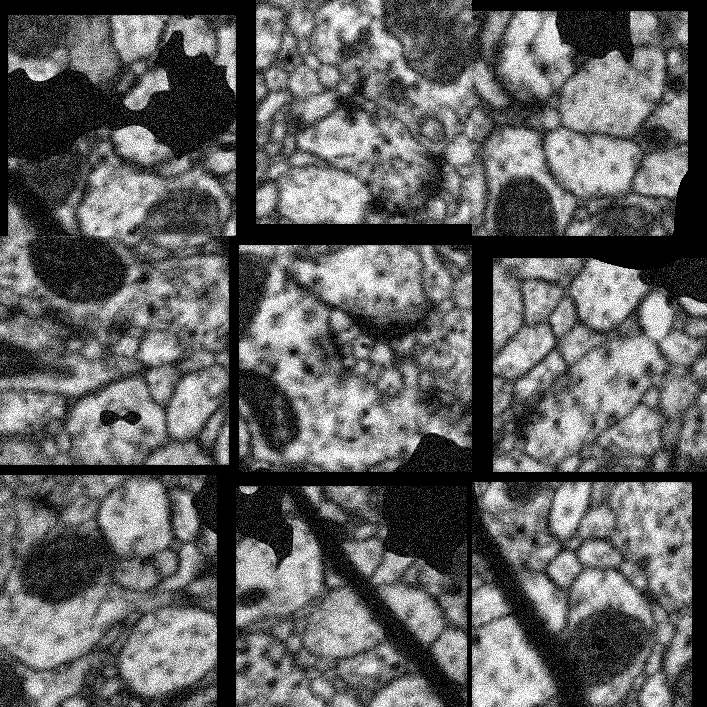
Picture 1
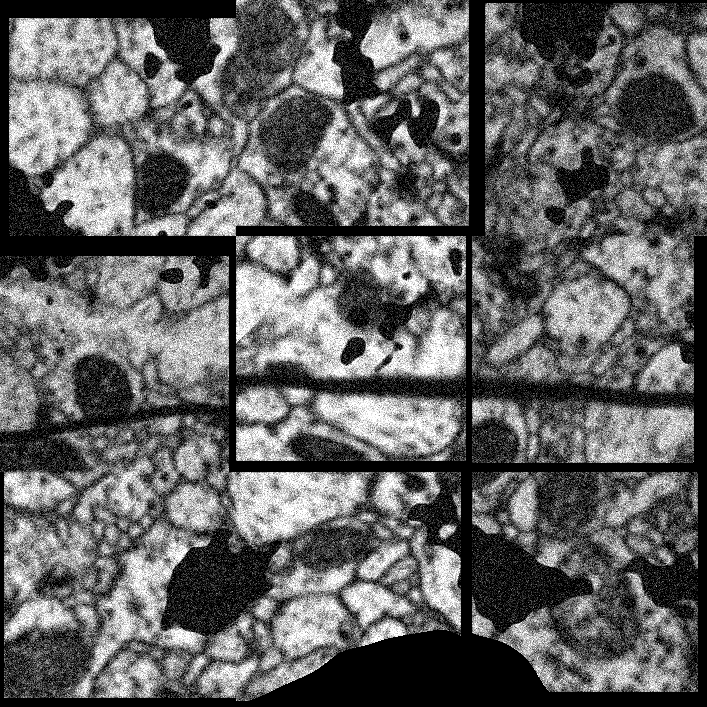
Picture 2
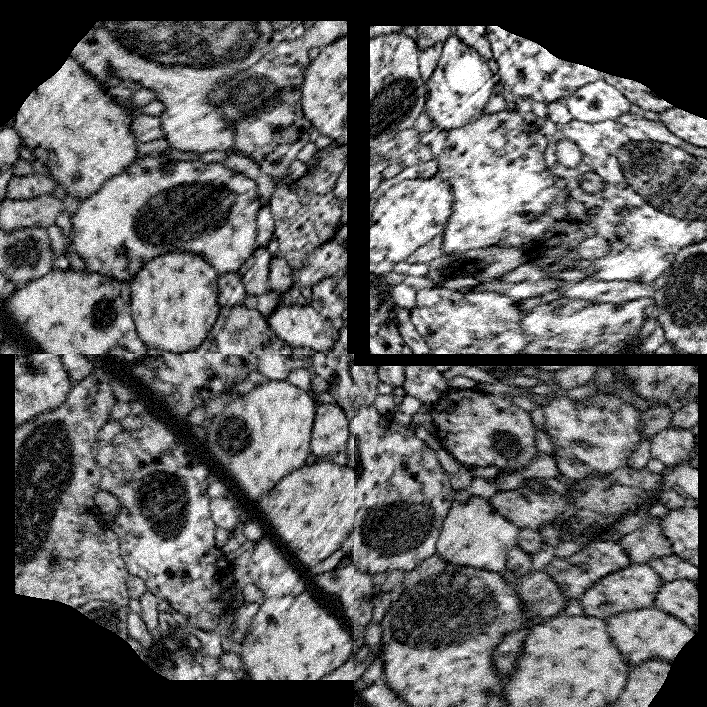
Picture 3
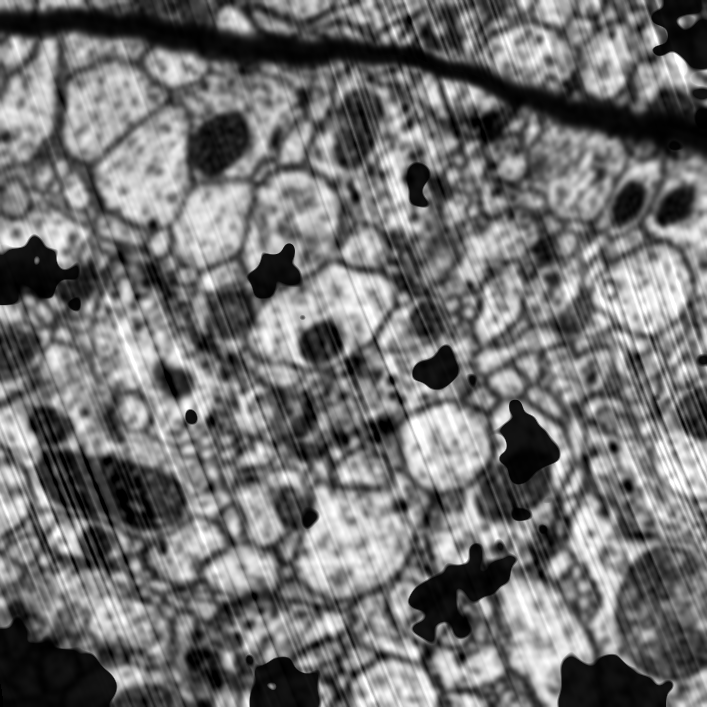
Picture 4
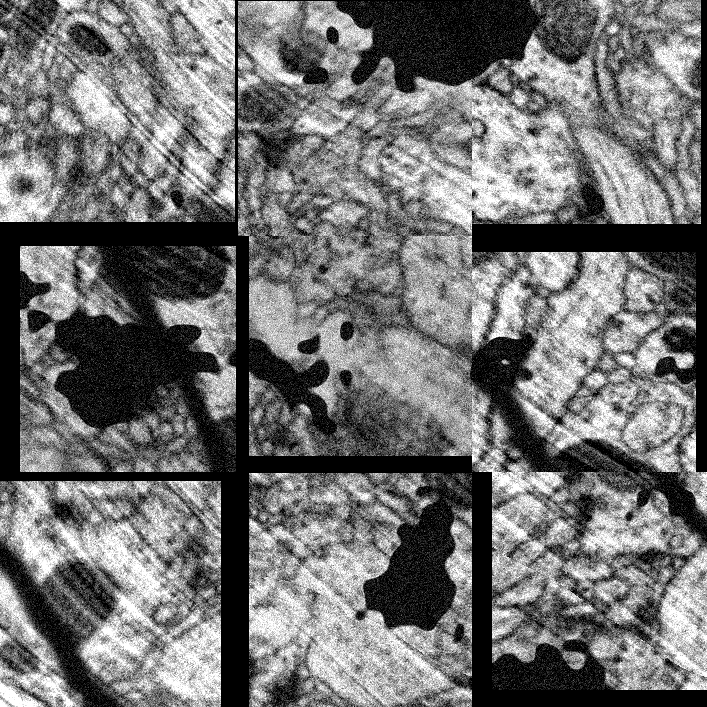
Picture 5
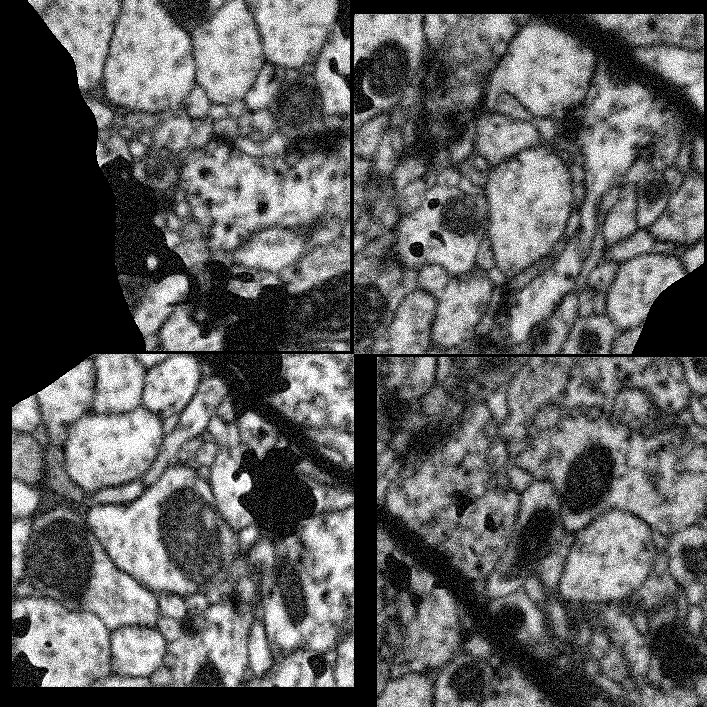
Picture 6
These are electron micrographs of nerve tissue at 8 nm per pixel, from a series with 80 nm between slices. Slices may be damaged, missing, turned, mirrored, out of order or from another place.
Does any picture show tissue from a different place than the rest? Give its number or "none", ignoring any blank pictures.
5

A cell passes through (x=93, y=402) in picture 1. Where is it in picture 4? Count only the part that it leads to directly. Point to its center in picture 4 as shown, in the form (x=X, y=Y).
(x=179, y=559)

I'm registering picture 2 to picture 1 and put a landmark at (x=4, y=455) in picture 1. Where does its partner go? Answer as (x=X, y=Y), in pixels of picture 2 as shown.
(x=20, y=534)

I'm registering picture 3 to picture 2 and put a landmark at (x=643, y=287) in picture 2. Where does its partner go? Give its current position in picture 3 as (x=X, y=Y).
(x=475, y=182)

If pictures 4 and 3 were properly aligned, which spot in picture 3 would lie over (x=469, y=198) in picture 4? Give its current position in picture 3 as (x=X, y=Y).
(x=389, y=396)

